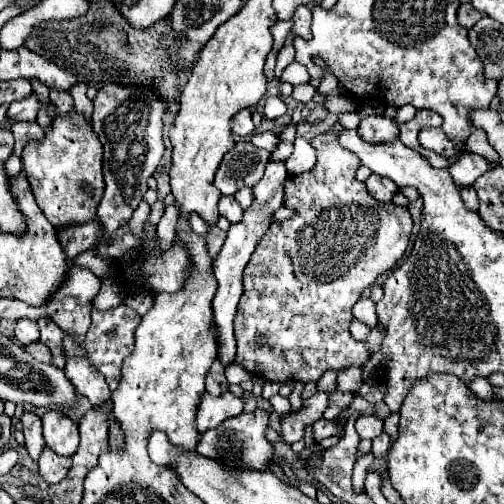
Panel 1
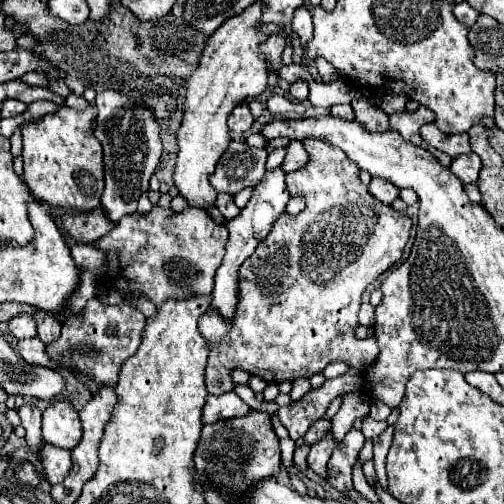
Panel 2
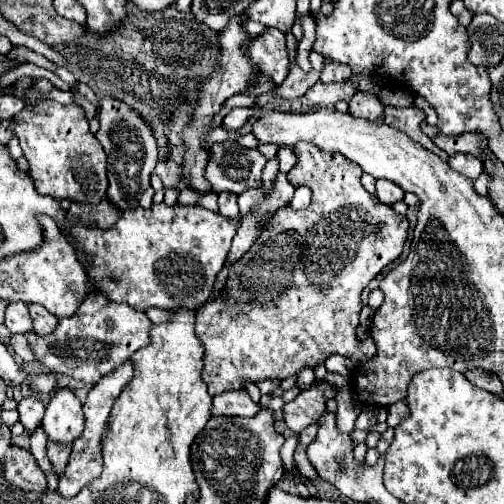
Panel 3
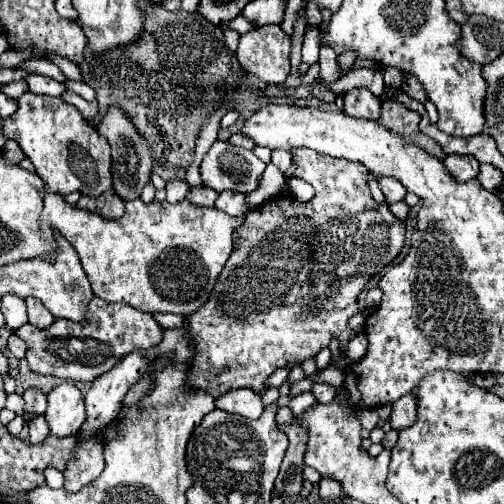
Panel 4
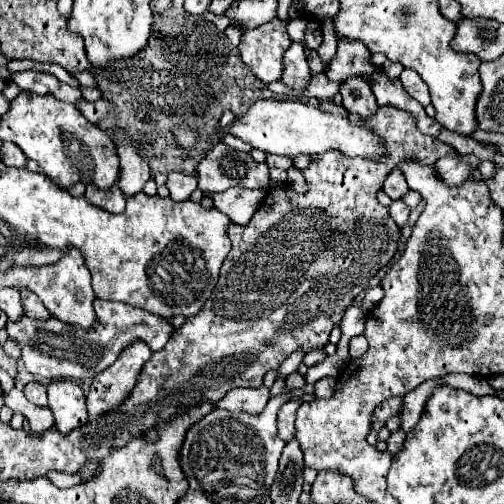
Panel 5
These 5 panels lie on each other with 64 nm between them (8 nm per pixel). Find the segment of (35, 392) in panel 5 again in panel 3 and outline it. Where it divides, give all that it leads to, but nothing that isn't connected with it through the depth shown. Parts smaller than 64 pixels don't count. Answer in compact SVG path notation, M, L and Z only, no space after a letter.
M30 396L30 398L24 398L20 402L18 412L20 412L20 422L24 424L24 428L28 432L32 432L40 424L40 420L44 416L44 404L38 398Z

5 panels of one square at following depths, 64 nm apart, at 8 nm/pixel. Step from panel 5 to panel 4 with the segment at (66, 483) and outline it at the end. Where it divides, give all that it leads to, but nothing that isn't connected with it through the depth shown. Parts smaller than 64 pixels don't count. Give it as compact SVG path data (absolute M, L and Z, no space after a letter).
M46 468L44 470L45 481L48 486L54 489L62 488L64 485L64 475L62 472L54 468Z

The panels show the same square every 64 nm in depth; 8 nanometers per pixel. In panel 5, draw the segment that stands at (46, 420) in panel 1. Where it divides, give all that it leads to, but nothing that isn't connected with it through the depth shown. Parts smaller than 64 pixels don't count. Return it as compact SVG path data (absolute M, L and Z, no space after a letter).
M54 378L48 384L48 406L54 412L54 426L62 434L82 426L88 418L84 390L66 378Z

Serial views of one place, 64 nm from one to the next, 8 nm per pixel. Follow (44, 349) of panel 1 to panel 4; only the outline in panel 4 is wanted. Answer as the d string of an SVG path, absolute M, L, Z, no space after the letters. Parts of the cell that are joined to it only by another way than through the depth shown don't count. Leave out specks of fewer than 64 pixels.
M10 336L8 338L8 350L16 356L16 358L24 358L24 352L26 352L26 344L18 338L18 336Z

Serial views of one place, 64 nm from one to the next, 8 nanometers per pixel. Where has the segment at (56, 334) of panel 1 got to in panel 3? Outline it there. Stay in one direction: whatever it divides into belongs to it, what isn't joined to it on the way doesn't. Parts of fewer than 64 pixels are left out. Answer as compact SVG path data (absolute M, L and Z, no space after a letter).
M28 304L28 308L30 308L32 322L34 322L34 330L36 330L40 336L46 336L46 334L50 334L50 332L56 328L58 318L52 316L50 312L46 312L44 306L40 306L40 304Z

